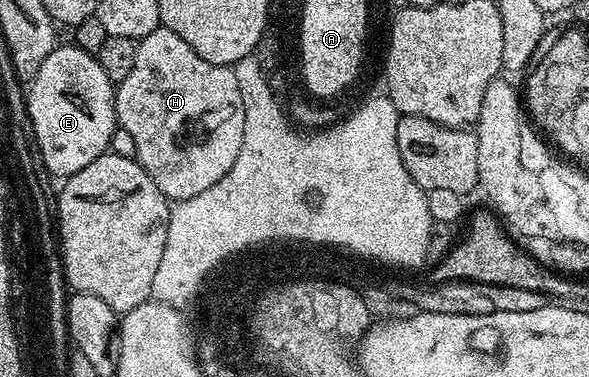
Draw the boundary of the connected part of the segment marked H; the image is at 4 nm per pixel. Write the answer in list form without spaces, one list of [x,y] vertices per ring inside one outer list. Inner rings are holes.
[[[159,25],[154,32],[150,32],[150,36],[137,41],[134,68],[131,69],[130,74],[124,80],[118,83],[115,91],[116,120],[118,126],[125,129],[126,132],[130,132],[131,139],[134,140],[136,161],[148,173],[150,180],[154,180],[154,184],[158,184],[160,191],[173,203],[190,200],[190,196],[198,196],[198,192],[206,192],[206,188],[218,184],[218,180],[222,180],[222,176],[226,176],[226,172],[230,172],[230,168],[234,168],[234,160],[238,160],[238,152],[242,152],[246,112],[242,108],[242,92],[238,92],[238,80],[233,67],[210,64],[210,60],[202,60],[202,56],[198,56],[198,52],[194,52],[194,48],[190,48],[190,44],[186,44],[186,40],[182,40],[182,36],[174,36],[174,32],[170,32],[164,26]]]

